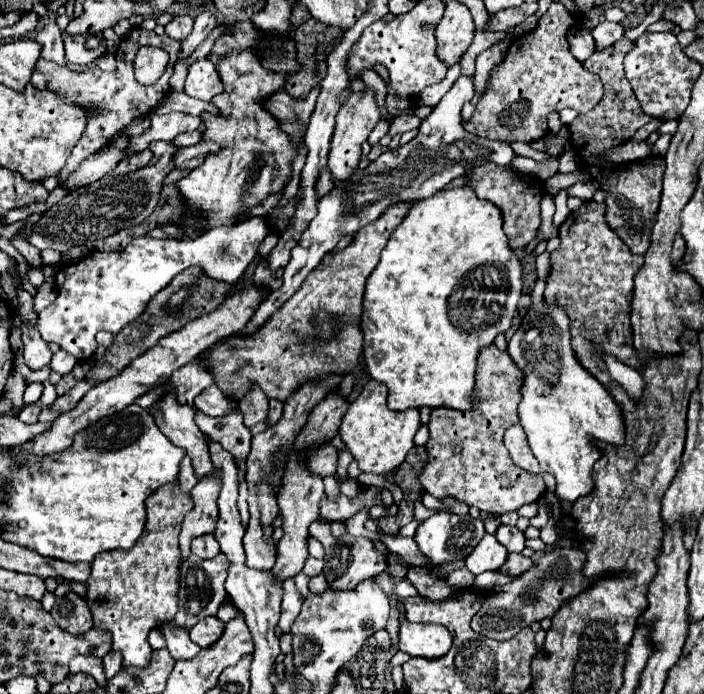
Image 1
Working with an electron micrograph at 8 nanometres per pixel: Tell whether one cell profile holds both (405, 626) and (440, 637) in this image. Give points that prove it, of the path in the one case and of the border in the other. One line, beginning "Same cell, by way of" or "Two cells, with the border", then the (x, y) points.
Same cell, by way of (421, 636)

